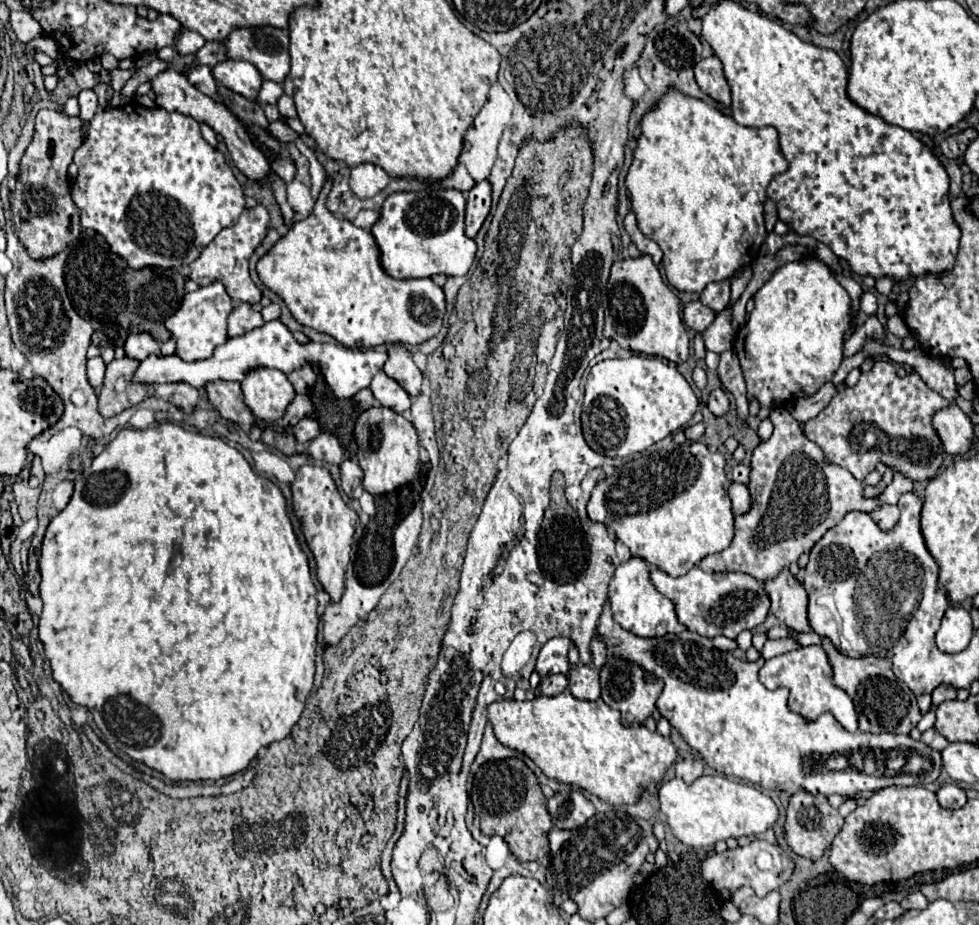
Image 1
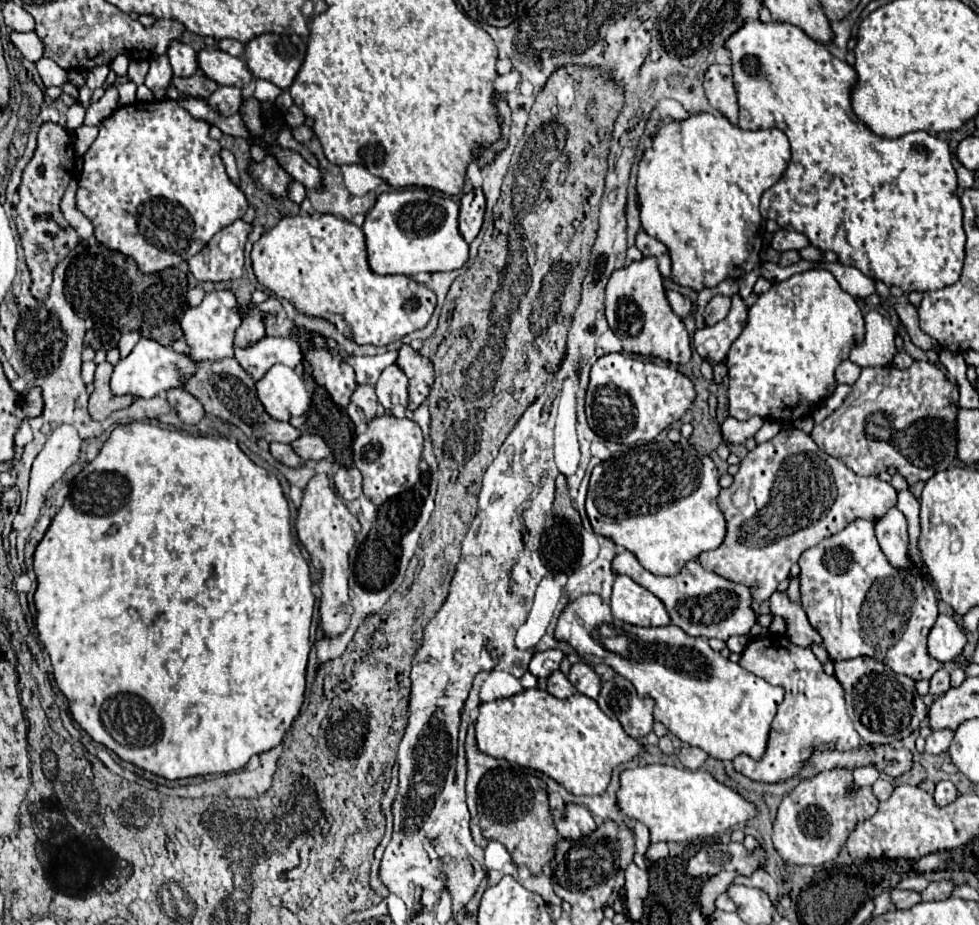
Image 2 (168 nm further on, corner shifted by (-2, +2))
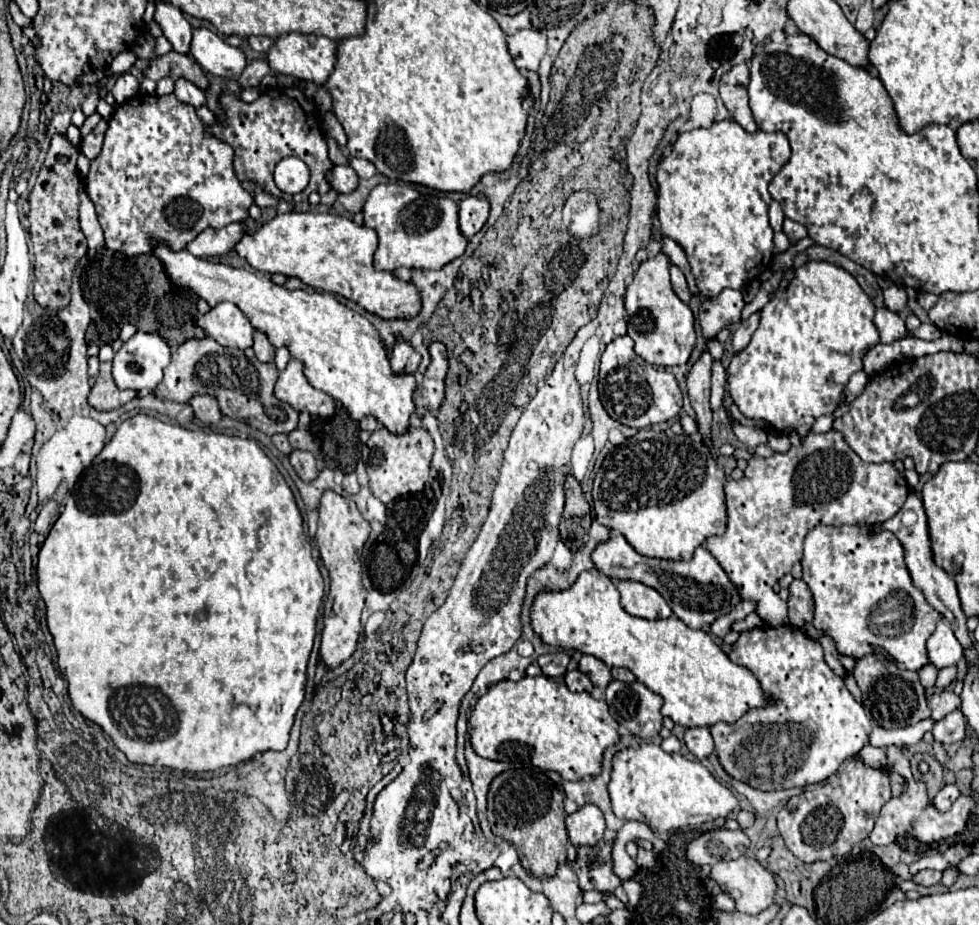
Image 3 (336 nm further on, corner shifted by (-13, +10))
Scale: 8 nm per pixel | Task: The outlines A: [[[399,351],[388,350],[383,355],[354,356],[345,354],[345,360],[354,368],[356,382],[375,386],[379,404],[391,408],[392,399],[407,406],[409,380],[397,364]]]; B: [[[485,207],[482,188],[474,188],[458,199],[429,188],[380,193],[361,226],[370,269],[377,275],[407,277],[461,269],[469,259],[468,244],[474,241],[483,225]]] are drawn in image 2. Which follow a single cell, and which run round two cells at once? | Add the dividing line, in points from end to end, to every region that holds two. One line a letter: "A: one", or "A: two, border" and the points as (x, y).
A: two, border (396, 364), (390, 364), (379, 375), (375, 385)
B: two, border (458, 199), (457, 230), (468, 243)

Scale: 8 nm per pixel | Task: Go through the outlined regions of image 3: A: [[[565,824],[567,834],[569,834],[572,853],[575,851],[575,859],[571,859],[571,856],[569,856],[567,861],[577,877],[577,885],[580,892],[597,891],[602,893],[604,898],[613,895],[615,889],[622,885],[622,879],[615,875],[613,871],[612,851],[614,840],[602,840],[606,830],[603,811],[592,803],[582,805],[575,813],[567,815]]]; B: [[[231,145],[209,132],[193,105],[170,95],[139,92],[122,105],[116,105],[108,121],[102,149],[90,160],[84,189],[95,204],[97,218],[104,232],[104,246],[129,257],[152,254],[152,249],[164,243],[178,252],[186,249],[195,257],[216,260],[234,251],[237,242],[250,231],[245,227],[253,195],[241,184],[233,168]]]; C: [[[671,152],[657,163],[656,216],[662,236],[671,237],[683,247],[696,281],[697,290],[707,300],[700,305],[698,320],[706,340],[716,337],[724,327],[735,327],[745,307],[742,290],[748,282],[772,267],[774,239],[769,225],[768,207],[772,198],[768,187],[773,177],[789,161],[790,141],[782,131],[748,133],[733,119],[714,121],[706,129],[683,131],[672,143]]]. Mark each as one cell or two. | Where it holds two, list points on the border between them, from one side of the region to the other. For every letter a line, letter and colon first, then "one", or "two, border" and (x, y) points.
A: two, border (602, 840), (591, 846), (574, 845), (572, 847)
B: two, border (242, 222), (230, 222), (219, 228), (205, 228), (186, 248)
C: two, border (741, 290), (727, 287), (723, 288), (715, 296), (707, 298)

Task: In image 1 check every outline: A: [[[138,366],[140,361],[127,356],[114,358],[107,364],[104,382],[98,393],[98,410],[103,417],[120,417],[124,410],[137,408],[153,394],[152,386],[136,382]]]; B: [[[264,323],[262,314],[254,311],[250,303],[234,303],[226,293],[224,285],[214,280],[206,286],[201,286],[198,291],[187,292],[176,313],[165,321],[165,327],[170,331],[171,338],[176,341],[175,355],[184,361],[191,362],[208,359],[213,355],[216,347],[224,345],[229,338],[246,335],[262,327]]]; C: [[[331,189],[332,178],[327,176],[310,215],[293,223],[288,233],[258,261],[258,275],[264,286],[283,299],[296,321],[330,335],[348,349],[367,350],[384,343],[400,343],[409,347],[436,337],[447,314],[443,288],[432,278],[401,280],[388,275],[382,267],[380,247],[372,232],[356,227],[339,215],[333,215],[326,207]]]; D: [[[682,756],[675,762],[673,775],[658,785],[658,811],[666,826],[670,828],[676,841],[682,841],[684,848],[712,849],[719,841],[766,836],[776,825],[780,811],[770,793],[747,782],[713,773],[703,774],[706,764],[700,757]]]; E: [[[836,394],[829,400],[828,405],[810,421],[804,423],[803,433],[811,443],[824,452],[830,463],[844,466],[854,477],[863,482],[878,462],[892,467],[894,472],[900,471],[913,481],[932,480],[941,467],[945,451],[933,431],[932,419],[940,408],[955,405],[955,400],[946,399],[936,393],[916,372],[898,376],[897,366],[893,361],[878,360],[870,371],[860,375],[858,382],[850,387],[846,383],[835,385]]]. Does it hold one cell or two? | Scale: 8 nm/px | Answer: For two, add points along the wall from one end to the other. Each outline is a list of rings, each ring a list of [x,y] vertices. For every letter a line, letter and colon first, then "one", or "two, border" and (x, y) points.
A: one
B: two, border (234, 303), (226, 318), (226, 332), (229, 337)
C: one
D: two, border (702, 774), (688, 783), (673, 775)
E: one

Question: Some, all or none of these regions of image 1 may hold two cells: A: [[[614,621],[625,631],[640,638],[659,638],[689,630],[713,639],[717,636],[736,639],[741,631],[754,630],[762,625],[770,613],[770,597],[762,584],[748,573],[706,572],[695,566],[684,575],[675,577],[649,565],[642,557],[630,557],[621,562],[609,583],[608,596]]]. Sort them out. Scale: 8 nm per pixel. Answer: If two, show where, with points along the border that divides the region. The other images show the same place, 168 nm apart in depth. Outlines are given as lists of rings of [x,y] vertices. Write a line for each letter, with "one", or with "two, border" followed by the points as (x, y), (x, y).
A: two, border (650, 565), (648, 567), (650, 580), (673, 602), (679, 621), (687, 629)

